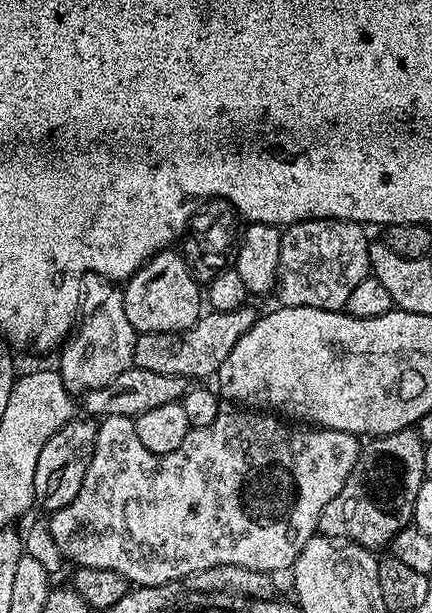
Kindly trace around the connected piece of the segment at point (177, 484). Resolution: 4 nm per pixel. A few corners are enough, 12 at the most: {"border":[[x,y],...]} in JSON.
{"border":[[220,410],[98,424],[49,528],[136,587],[294,568],[361,450]]}

